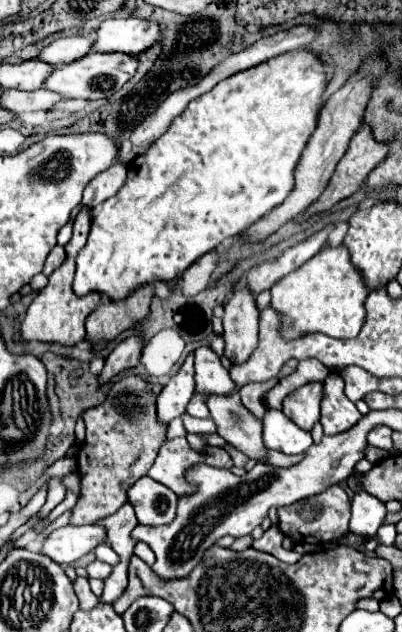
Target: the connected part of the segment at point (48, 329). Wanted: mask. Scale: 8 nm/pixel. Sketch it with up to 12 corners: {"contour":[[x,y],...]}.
{"contour":[[80,211],[66,261],[26,311],[24,341],[72,347],[86,337],[84,321],[98,293],[72,291],[76,255],[90,231]]}

